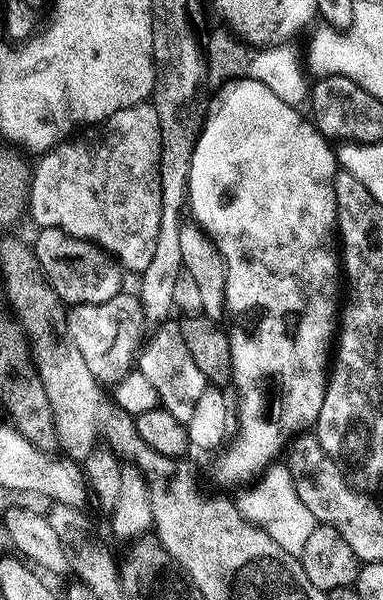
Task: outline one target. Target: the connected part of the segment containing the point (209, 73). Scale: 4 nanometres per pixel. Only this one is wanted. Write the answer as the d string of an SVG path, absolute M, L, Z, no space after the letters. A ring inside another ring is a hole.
M221 29L206 39L206 79L209 84L219 85L230 79L243 77L262 81L262 85L272 88L272 92L286 105L300 109L310 99L310 79L306 74L305 64L296 56L292 45L278 47L253 47L239 39L227 30Z

